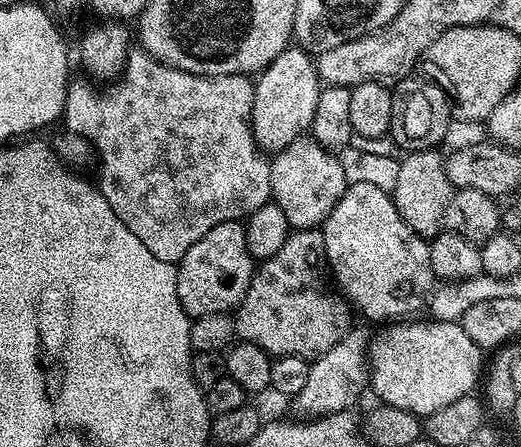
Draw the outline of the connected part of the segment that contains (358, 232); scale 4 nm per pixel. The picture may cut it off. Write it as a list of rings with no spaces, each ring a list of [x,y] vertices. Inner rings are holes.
[[[349,184],[320,230],[324,237],[326,261],[332,272],[333,282],[357,314],[359,311],[366,319],[394,321],[399,317],[409,316],[406,314],[416,310],[421,303],[423,306],[424,297],[431,294],[436,280],[432,273],[429,242],[415,233],[406,224],[404,217],[400,217],[391,192],[376,189],[376,185]],[[406,286],[414,287],[414,291],[402,291]]]

